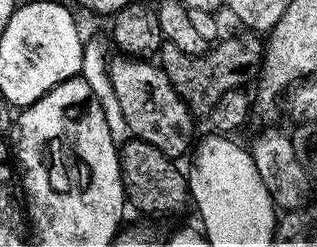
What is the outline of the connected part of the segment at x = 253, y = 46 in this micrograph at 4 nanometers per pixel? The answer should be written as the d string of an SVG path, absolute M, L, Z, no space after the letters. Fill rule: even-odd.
M251 30L241 33L241 36L232 36L229 40L221 39L200 56L186 54L178 50L178 46L169 43L161 47L158 63L163 68L166 78L170 78L174 90L178 90L182 102L186 102L193 117L208 118L213 106L227 91L243 89L247 85L247 80L257 79L260 64L264 61L265 41Z

